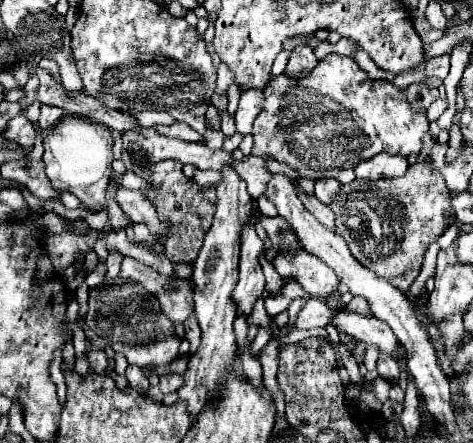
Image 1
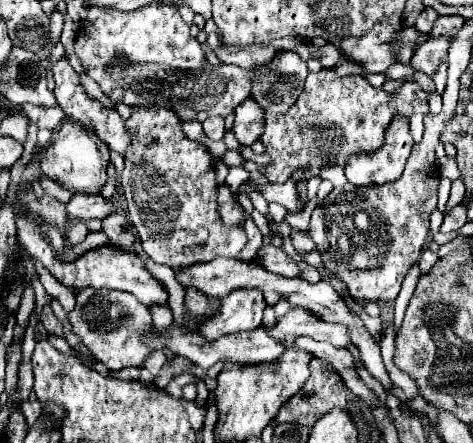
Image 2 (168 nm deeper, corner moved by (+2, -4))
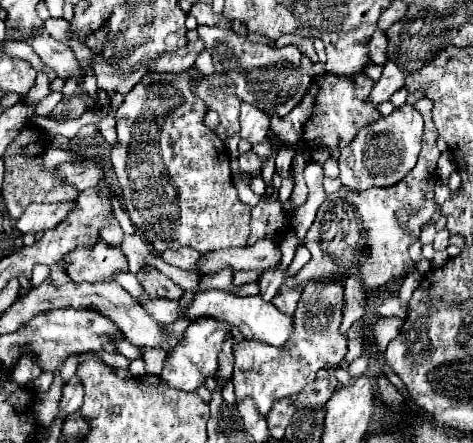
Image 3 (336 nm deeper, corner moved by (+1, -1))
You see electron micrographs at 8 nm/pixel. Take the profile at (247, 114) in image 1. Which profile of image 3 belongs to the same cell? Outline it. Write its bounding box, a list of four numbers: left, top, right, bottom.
[240,103,270,143]

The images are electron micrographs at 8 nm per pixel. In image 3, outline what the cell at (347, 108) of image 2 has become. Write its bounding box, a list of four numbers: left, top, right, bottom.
[270,73,380,151]

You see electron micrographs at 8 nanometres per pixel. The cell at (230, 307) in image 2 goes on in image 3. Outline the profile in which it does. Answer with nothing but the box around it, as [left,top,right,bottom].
[162,319,232,391]

